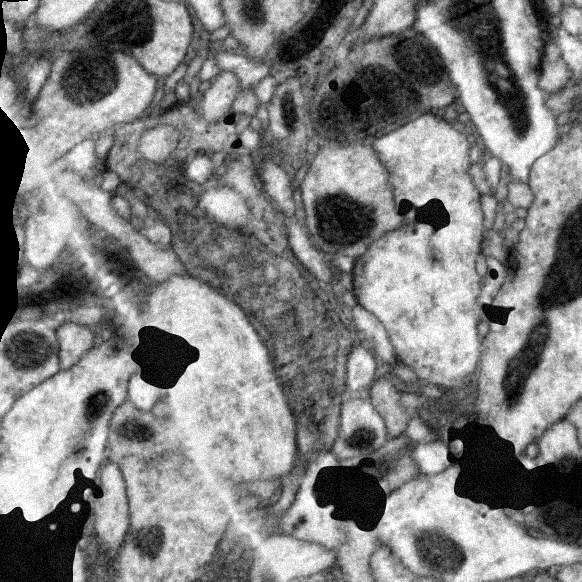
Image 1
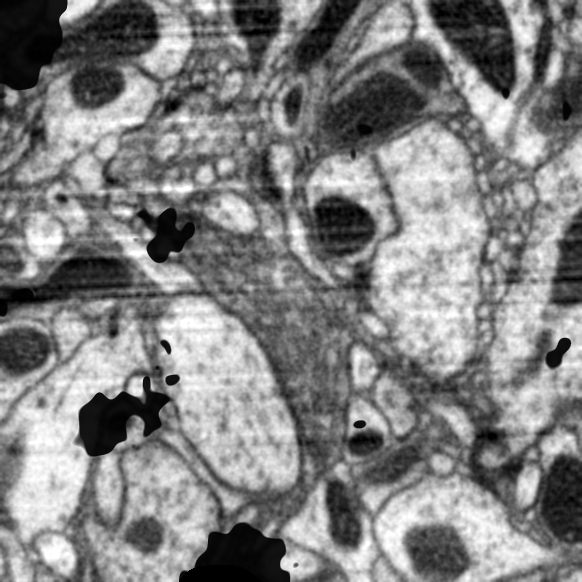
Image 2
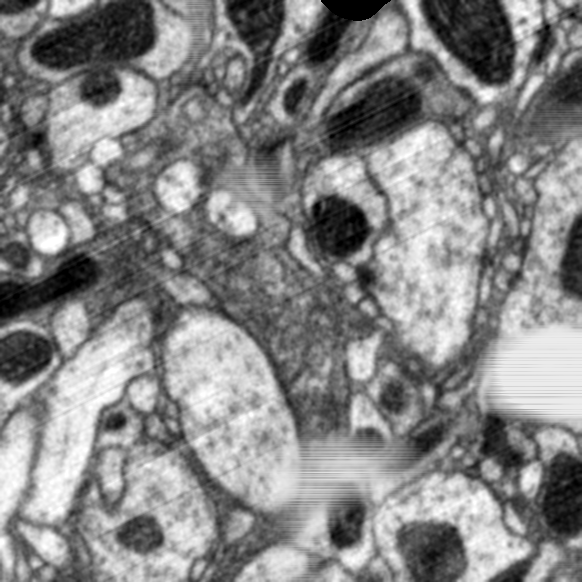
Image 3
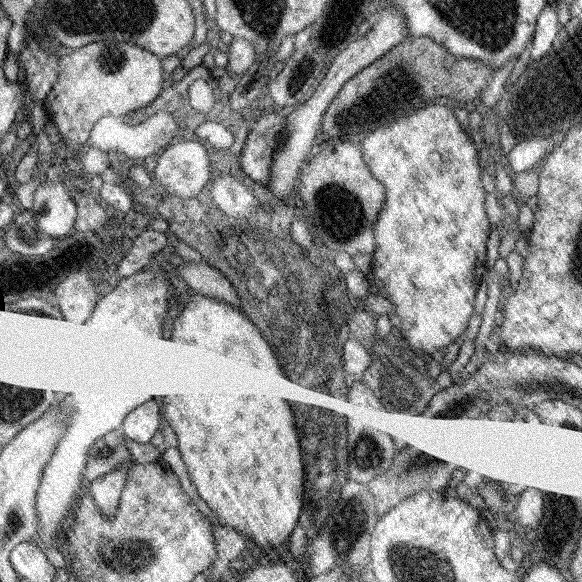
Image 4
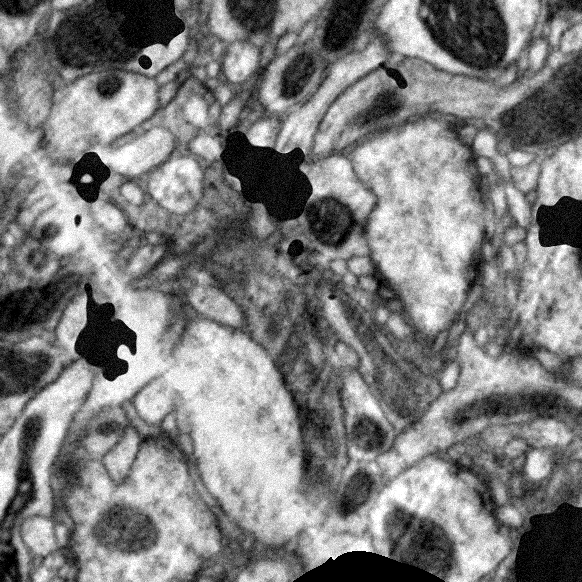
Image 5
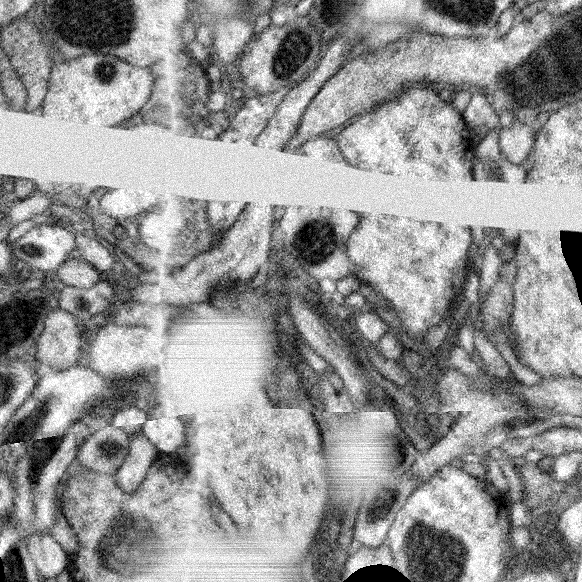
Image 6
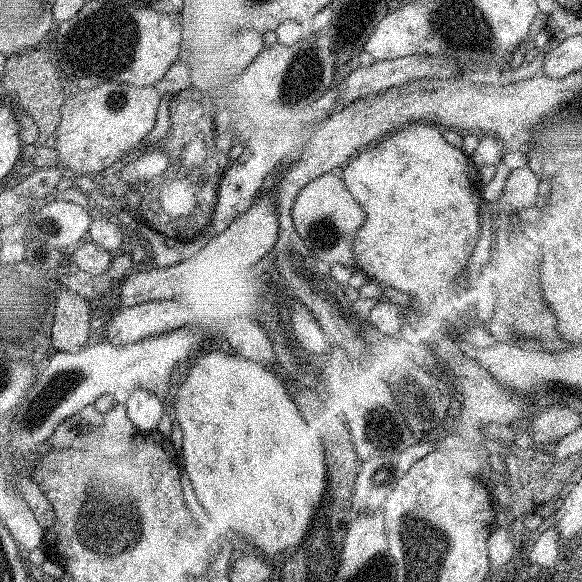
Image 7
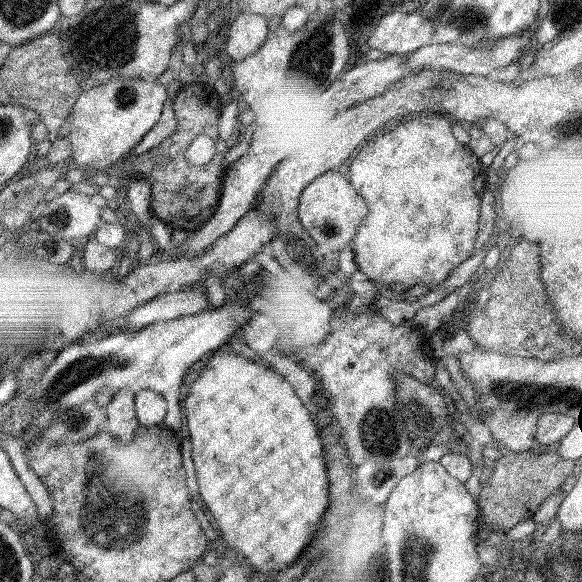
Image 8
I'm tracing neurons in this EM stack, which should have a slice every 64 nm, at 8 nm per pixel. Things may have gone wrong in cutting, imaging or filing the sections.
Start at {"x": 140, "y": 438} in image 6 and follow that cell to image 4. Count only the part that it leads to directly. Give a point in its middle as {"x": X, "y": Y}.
{"x": 106, "y": 489}

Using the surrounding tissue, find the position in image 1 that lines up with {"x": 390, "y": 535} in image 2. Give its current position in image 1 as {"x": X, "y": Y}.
{"x": 386, "y": 530}

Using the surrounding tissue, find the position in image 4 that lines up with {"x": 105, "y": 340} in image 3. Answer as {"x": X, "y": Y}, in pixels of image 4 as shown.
{"x": 110, "y": 313}

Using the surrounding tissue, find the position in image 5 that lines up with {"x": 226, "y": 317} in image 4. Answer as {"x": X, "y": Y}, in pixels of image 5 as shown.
{"x": 219, "y": 328}

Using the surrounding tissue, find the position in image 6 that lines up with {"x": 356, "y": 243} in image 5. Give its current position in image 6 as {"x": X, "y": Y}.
{"x": 343, "y": 262}

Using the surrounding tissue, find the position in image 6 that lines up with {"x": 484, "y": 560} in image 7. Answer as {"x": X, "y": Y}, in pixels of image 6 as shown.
{"x": 494, "y": 563}

